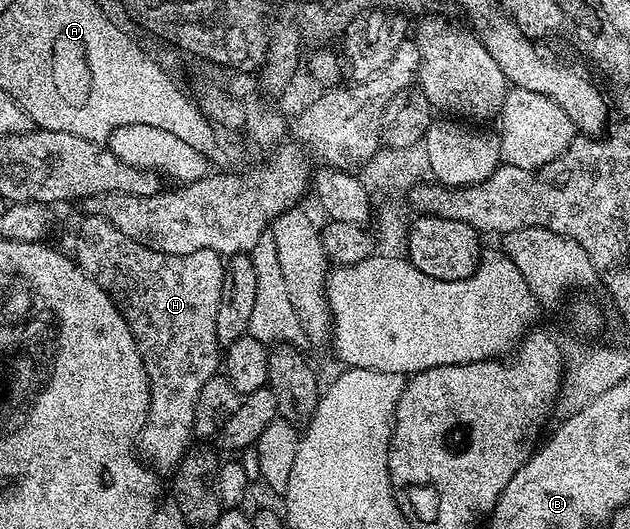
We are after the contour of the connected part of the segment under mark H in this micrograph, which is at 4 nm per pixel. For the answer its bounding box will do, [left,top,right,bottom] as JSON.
[73,216,224,472]

